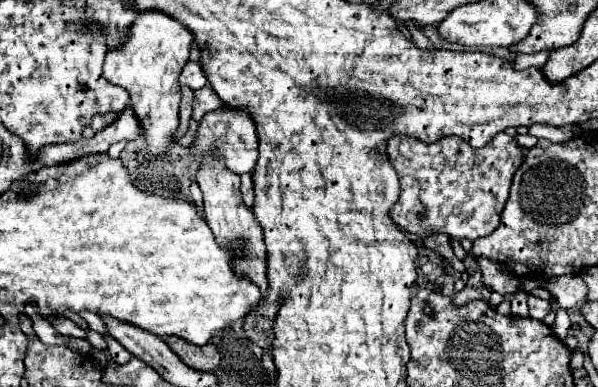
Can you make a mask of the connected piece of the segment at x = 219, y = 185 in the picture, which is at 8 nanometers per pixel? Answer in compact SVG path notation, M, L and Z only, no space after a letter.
M202 155L200 169L196 173L196 181L204 193L204 217L212 229L212 233L218 237L220 245L234 245L238 239L246 241L244 257L236 261L238 275L246 275L248 279L254 279L258 287L262 287L262 295L266 297L268 279L266 279L266 249L264 249L264 237L262 227L254 217L252 207L246 207L240 191L240 175L230 171L220 155Z

